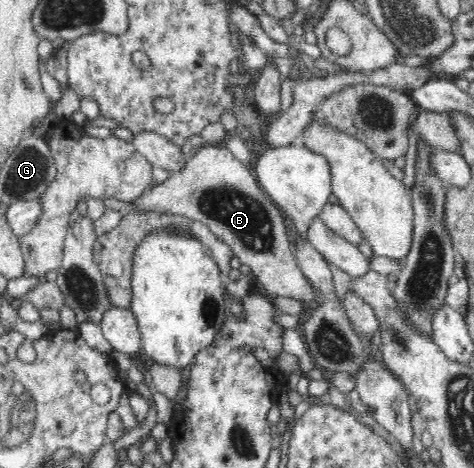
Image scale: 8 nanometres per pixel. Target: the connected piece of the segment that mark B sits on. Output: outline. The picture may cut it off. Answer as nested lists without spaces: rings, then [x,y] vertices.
[[[222,143],[204,144],[186,159],[185,168],[169,174],[163,184],[145,188],[141,196],[135,197],[135,210],[155,210],[158,213],[179,215],[191,218],[191,222],[199,220],[208,226],[219,239],[223,240],[239,258],[240,263],[249,266],[255,279],[271,296],[287,297],[296,301],[309,303],[314,300],[311,285],[306,282],[305,275],[297,266],[293,245],[285,233],[284,214],[279,216],[280,209],[255,182],[249,166],[241,163]]]

